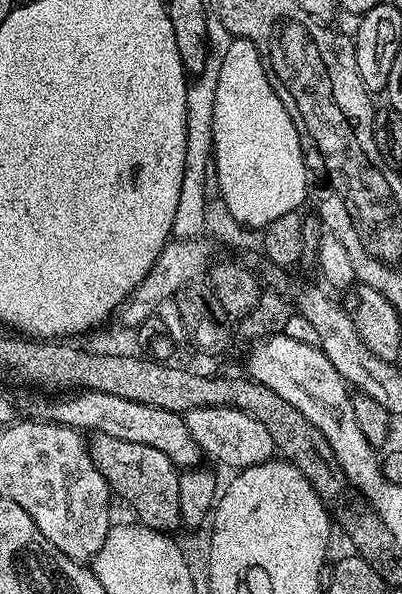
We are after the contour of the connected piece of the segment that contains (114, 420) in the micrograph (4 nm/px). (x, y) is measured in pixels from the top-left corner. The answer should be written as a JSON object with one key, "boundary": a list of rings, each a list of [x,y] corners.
{"boundary":[[[38,390],[31,392],[34,393],[22,404],[23,410],[27,412],[25,415],[31,420],[62,424],[65,428],[85,430],[99,436],[124,438],[124,442],[140,442],[144,446],[160,450],[160,454],[168,454],[170,461],[182,470],[195,467],[199,463],[198,459],[203,459],[202,448],[196,438],[192,438],[185,419],[179,413],[125,400],[107,392],[78,390],[61,398],[51,398]]]}

